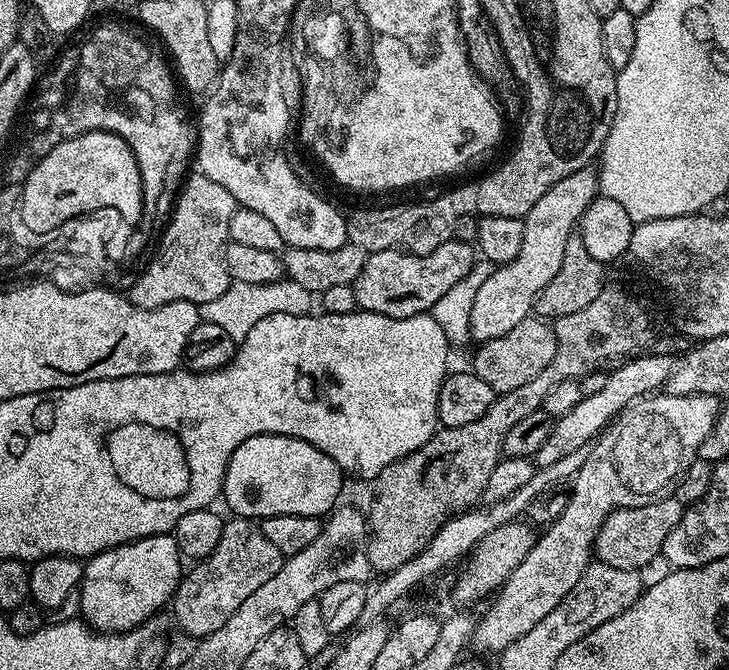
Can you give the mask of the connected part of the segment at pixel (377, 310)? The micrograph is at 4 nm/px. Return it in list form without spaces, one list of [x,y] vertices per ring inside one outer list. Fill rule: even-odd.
[[[453,239],[438,246],[438,250],[430,250],[430,254],[425,256],[416,256],[398,248],[370,252],[366,266],[362,266],[362,274],[358,274],[351,284],[357,309],[390,318],[410,318],[431,313],[434,302],[462,282],[477,259],[473,245]]]

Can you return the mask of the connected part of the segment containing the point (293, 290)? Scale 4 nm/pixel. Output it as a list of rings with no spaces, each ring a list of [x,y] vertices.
[[[281,278],[274,283],[263,283],[262,286],[251,285],[250,282],[231,281],[225,294],[219,295],[213,301],[199,307],[200,317],[208,322],[214,322],[220,326],[232,338],[238,342],[244,340],[246,334],[270,314],[294,314],[295,316],[306,316],[314,308],[314,294],[301,283],[296,283],[287,278]]]

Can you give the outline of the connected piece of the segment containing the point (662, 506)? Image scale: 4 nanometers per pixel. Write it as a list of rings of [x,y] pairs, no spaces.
[[[668,494],[642,506],[614,510],[596,531],[595,559],[606,566],[618,566],[618,570],[639,570],[646,566],[655,555],[663,553],[666,537],[682,522],[685,507],[675,495]]]

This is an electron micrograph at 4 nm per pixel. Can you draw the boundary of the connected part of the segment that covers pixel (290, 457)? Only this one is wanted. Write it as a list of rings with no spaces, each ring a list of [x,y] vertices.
[[[262,434],[251,436],[234,450],[230,462],[226,466],[226,478],[224,479],[223,503],[228,503],[228,508],[236,518],[263,518],[277,516],[278,514],[294,514],[295,516],[327,517],[337,507],[336,499],[344,488],[346,474],[322,450],[310,446],[310,442],[300,440],[297,436],[275,436],[274,434]]]

